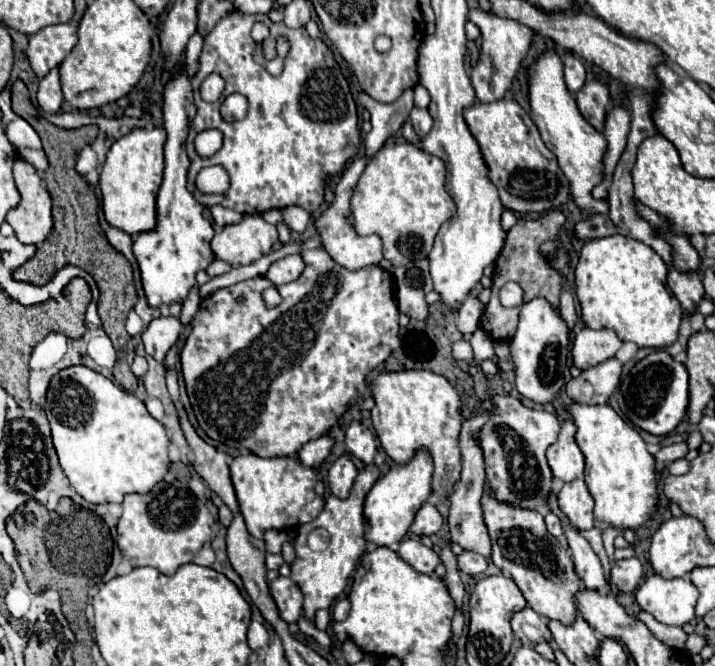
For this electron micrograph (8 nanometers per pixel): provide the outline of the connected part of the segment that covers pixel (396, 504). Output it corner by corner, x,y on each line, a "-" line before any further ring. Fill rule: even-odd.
420,449
416,455
404,465
392,465
386,475
382,475
374,487
366,495
364,515
366,515
366,539
376,545
392,545
402,541
406,531
410,529
416,511
428,501
432,495
432,457
428,451

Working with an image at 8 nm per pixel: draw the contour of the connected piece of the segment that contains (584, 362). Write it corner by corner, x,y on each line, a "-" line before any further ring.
584,327
574,339
572,361
578,369
584,371
614,357
620,347
622,347
622,341
612,329
594,331
590,327

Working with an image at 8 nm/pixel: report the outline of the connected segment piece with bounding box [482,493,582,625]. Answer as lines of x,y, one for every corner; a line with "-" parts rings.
486,493
482,497
482,509
492,539
494,565
516,581
528,605
538,615
560,621
564,625
574,623
578,617
576,595
582,591
582,583
580,577
576,575
570,553
558,543
556,537
548,535
542,513
498,503

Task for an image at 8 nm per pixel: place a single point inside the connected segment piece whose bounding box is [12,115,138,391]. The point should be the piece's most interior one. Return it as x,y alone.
76,239

